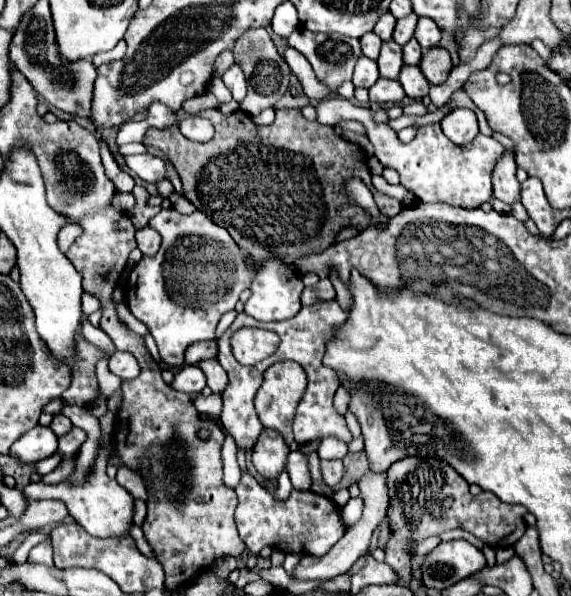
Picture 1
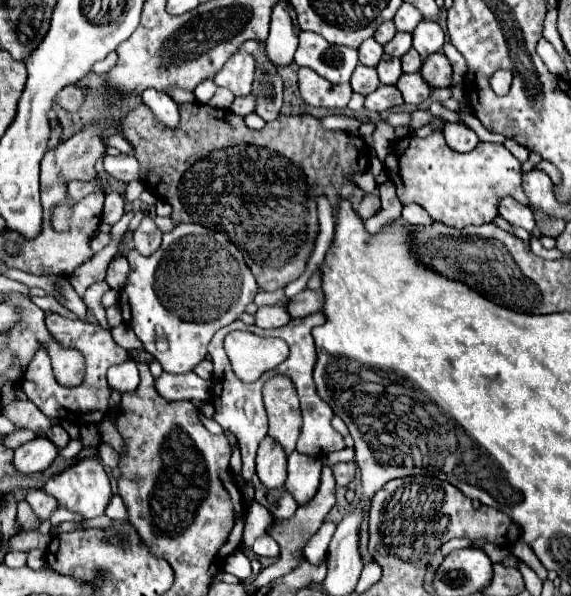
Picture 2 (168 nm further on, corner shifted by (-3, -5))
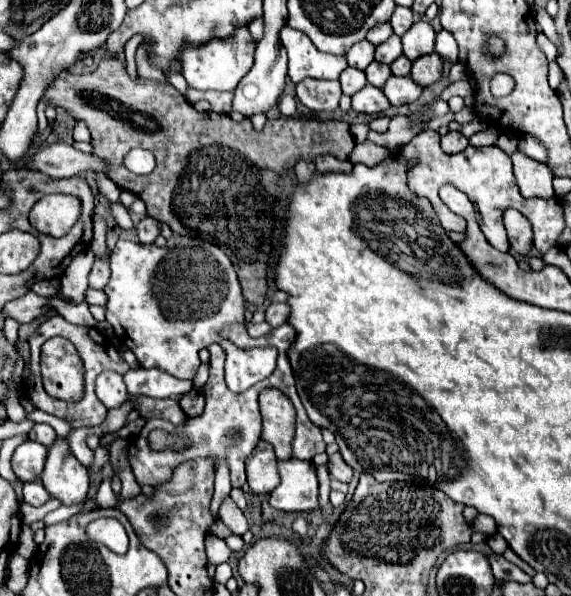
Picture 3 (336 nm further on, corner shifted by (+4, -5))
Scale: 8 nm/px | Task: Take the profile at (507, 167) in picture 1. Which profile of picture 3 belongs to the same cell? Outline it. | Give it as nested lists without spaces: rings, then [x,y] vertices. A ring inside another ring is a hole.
[[[508,209],[504,213],[504,227],[508,231],[512,251],[516,251],[522,257],[528,257],[528,253],[532,251],[532,227],[530,227],[530,221],[526,221],[522,217],[522,213],[518,213],[514,209]]]

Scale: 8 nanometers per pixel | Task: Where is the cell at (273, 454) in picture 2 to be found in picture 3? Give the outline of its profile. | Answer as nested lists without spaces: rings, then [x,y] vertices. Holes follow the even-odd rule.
[[[260,441],[246,461],[246,477],[248,477],[248,485],[250,485],[252,493],[266,495],[266,493],[274,491],[274,487],[278,487],[280,475],[278,475],[276,463],[278,463],[278,459],[276,459],[270,443]]]

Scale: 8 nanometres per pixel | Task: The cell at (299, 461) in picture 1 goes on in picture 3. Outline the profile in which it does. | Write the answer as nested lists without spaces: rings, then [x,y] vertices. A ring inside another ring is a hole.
[[[278,461],[280,485],[270,493],[268,503],[278,511],[312,511],[318,507],[316,467],[310,461]]]

